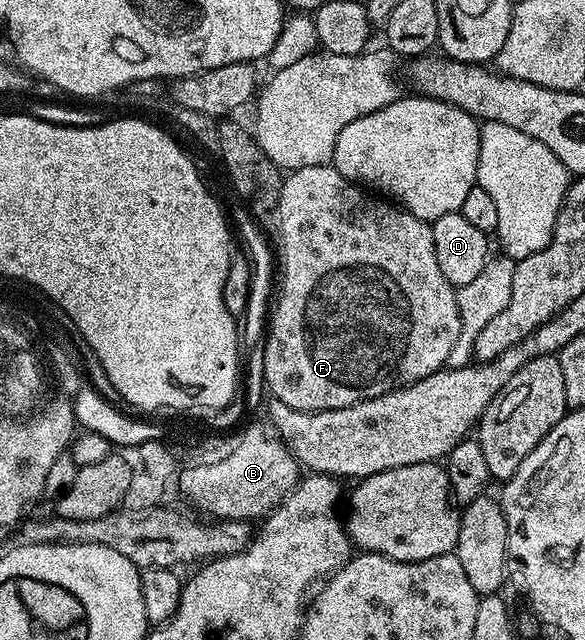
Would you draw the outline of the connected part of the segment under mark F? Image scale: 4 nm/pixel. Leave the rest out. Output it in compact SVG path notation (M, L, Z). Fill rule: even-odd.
M333 164L309 165L285 174L276 214L277 221L276 261L280 266L280 273L282 269L282 290L279 293L277 290L276 293L276 304L268 321L263 351L265 388L273 400L288 403L288 407L309 413L352 407L352 403L376 399L378 395L416 383L445 366L452 355L452 347L456 347L458 336L462 334L462 324L455 286L450 285L448 279L444 279L440 263L436 263L436 243L432 239L432 228L427 222L389 200L371 195L363 186L355 185L347 177L340 175L340 171L335 169Z

